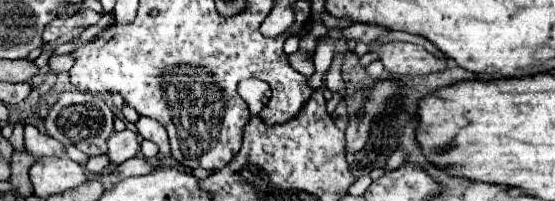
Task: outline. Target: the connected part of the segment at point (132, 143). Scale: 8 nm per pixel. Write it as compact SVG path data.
M124 130L124 132L114 132L108 138L108 156L112 166L122 164L128 158L134 158L138 154L138 134L132 130Z

